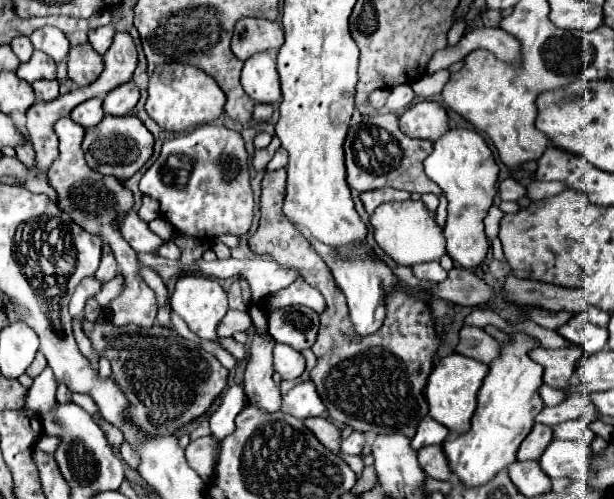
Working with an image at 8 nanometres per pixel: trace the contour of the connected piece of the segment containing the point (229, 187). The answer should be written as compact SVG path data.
M201 124L193 132L179 134L167 140L161 148L159 158L143 174L139 190L161 204L161 216L167 218L177 232L195 236L199 240L213 240L219 234L241 236L249 230L253 218L253 192L249 186L249 156L243 146L239 132L225 126Z

